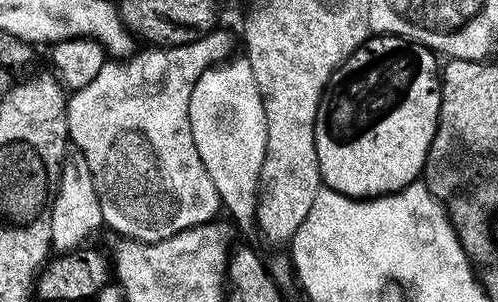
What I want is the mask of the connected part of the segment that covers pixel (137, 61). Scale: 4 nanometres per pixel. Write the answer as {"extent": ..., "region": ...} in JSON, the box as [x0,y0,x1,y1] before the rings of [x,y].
{"extent":[67,44,221,244],"region":[[[177,44],[174,46],[147,46],[144,52],[136,51],[126,59],[108,59],[107,63],[97,70],[97,78],[89,82],[89,86],[74,89],[67,101],[67,135],[70,143],[79,147],[78,155],[89,166],[89,174],[93,174],[93,186],[97,190],[97,198],[101,202],[103,223],[112,228],[119,238],[140,240],[146,244],[161,242],[173,234],[186,228],[196,228],[199,224],[209,224],[221,212],[221,201],[217,194],[217,186],[213,186],[213,178],[209,178],[209,170],[205,170],[205,162],[201,162],[201,154],[197,154],[197,146],[193,146],[193,130],[189,130],[189,94],[193,94],[193,86],[201,78],[199,73],[199,44]]]}

